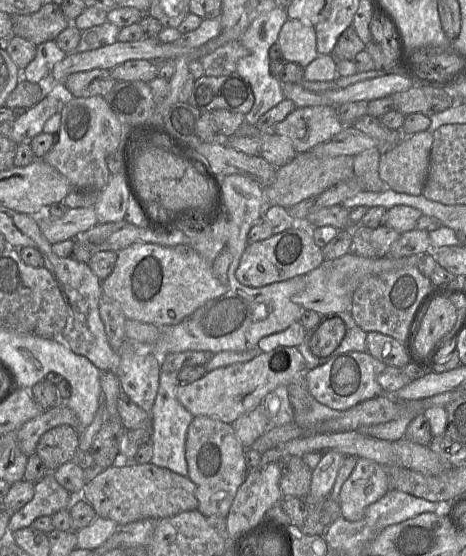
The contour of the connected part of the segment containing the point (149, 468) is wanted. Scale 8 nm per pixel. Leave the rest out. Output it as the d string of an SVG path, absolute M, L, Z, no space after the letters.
M118 462L104 469L82 489L80 497L95 510L97 517L124 525L144 519L160 520L198 508L196 485L187 477L152 463Z

